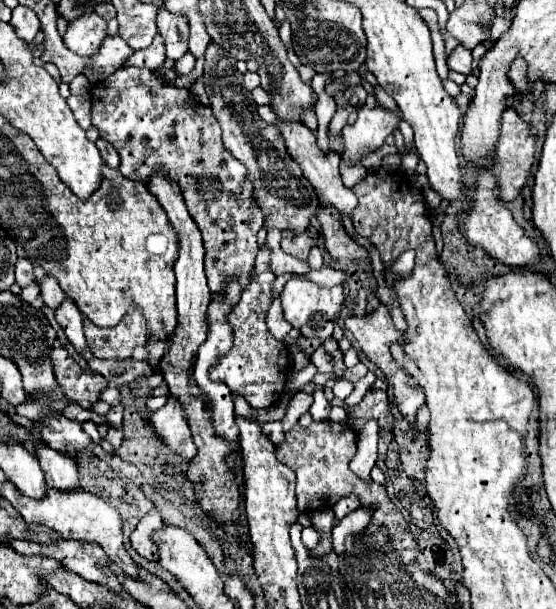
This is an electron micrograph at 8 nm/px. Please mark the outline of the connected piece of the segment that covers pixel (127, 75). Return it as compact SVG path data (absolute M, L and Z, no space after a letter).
M122 68L104 82L92 86L92 126L98 128L100 138L110 142L120 154L120 172L126 178L148 184L154 172L162 172L172 182L180 186L186 208L194 222L198 224L204 238L204 268L208 276L208 286L212 292L220 292L226 280L240 280L242 288L250 282L250 272L258 254L258 232L264 226L262 212L252 202L252 182L248 182L248 172L222 144L222 130L208 106L194 100L188 90L180 90L174 84L164 84L148 68Z

